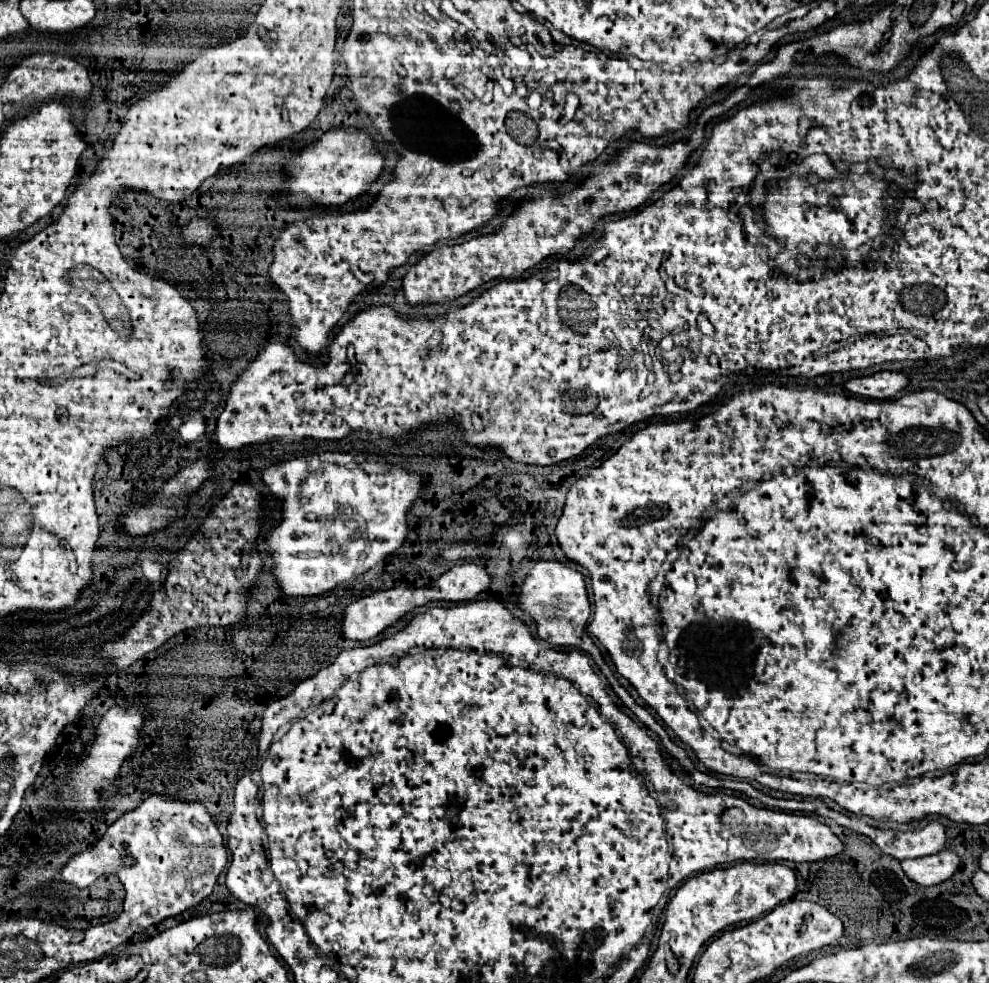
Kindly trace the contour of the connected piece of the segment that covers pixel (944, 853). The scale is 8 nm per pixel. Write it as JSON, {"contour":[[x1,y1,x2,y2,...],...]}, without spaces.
{"contour":[[942,849,934,855,902,861,904,873,914,883,918,883,922,887,940,885,940,883,948,881,956,873,958,867,960,867,960,857,954,851,948,851,948,849]]}

